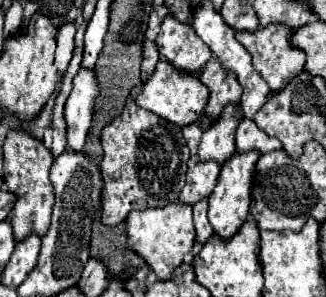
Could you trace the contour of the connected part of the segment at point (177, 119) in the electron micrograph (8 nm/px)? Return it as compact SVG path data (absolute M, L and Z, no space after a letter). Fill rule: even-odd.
M162 58L158 62L154 74L144 84L142 94L136 98L136 104L144 110L150 110L150 112L158 114L158 116L164 116L172 124L188 126L202 116L202 112L208 104L208 88L204 88L204 84L200 84L200 80L196 76L178 70L168 60Z

